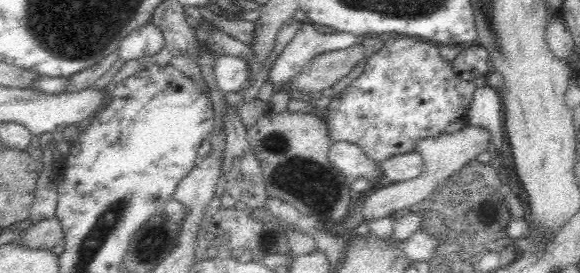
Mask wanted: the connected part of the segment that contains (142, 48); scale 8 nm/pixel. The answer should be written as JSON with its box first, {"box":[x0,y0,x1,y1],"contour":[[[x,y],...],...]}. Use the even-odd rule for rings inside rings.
{"box":[118,23,165,61],"contour":[[[152,23],[134,29],[119,45],[118,54],[124,61],[140,58],[151,60],[165,47],[164,35]]]}

